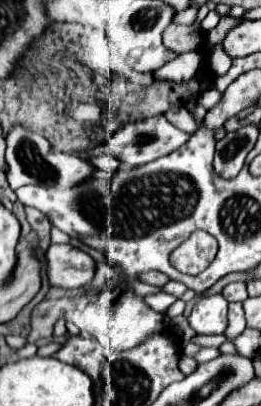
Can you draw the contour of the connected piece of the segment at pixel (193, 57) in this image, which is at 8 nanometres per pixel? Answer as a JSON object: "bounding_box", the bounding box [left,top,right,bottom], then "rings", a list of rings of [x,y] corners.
{"bounding_box":[155,52,201,80],"rings":[[[187,52],[187,54],[179,54],[177,60],[167,62],[163,68],[159,68],[159,72],[155,72],[159,78],[167,78],[167,80],[189,80],[197,68],[201,66],[201,56],[197,52]]]}

